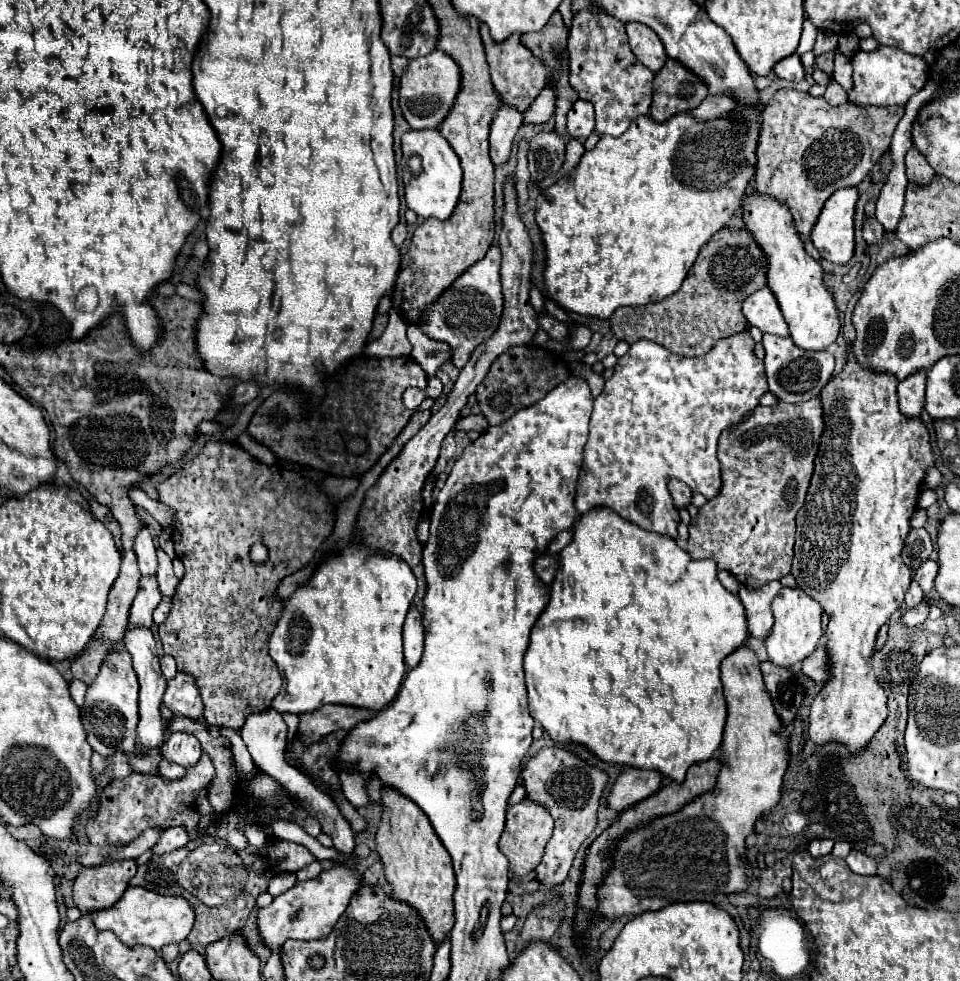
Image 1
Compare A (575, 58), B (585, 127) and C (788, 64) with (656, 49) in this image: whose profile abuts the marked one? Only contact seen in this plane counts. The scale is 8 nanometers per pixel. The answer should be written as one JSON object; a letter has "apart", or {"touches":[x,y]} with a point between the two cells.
{"A":{"touches":[634,53]},"B":"apart","C":"apart"}

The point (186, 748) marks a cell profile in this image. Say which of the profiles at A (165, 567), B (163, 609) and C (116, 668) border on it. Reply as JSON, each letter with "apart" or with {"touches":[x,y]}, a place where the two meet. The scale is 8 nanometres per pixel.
{"A":"apart","B":"apart","C":"apart"}

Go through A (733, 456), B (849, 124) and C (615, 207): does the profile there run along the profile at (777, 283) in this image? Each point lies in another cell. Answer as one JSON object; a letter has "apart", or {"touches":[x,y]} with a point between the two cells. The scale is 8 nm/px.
{"A":"apart","B":{"touches":[785,206]},"C":{"touches":[743,200]}}

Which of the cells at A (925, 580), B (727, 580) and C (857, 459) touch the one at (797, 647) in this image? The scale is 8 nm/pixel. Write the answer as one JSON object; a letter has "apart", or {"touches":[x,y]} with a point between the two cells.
{"A":"apart","B":"apart","C":{"touches":[811,596]}}

